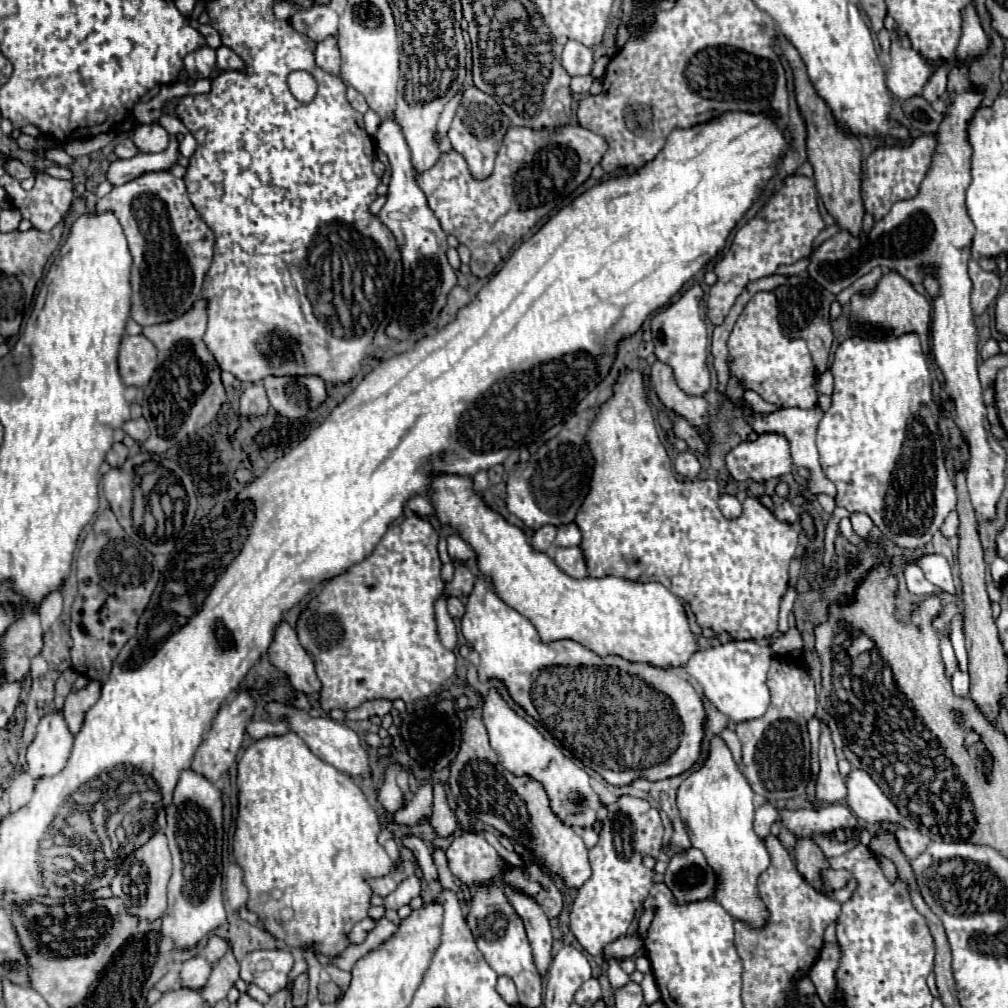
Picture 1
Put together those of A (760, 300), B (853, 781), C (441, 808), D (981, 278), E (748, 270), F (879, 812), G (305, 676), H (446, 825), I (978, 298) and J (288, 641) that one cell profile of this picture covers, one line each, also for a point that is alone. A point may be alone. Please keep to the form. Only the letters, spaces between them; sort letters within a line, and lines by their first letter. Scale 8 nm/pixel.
A
B F
C H
D I
E
G J

